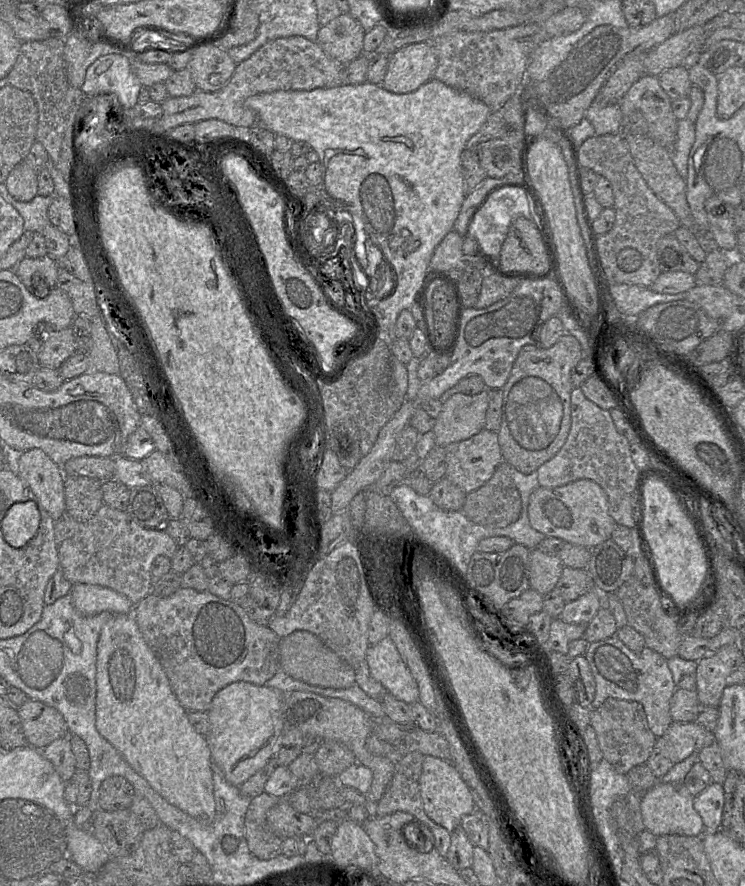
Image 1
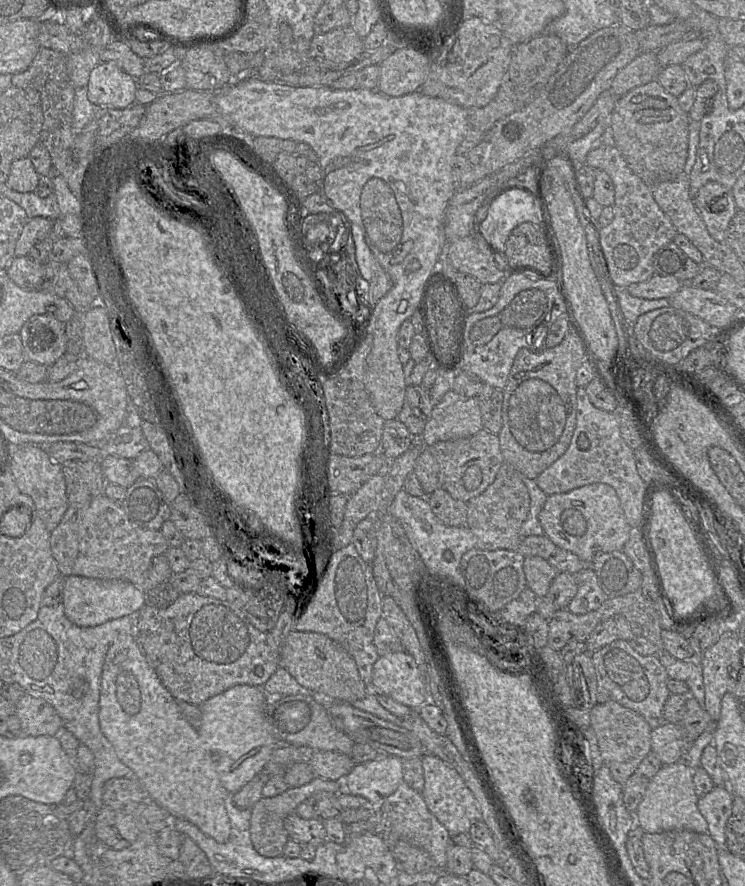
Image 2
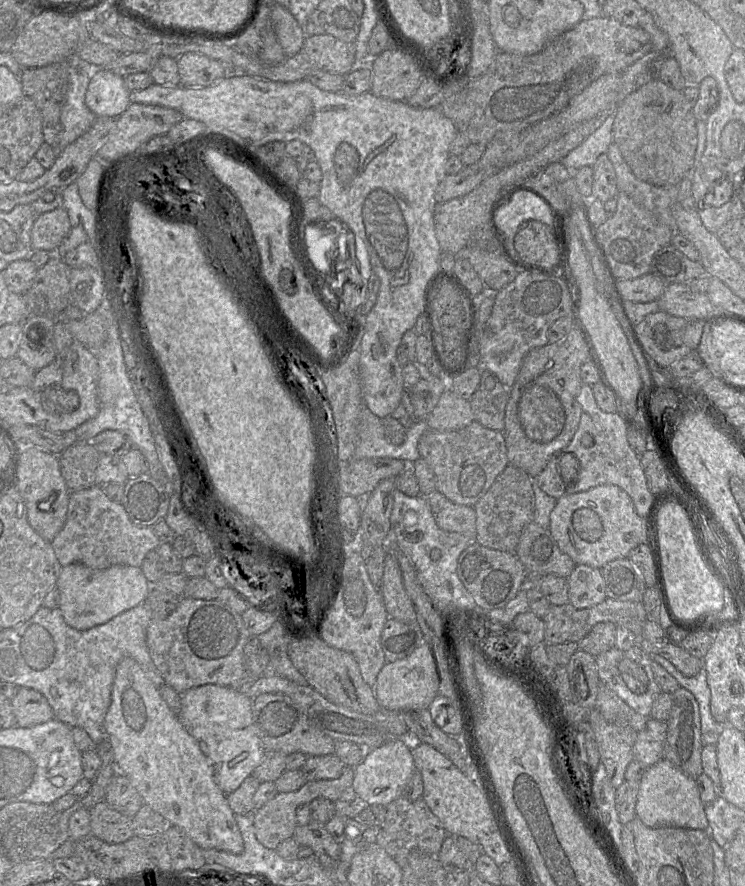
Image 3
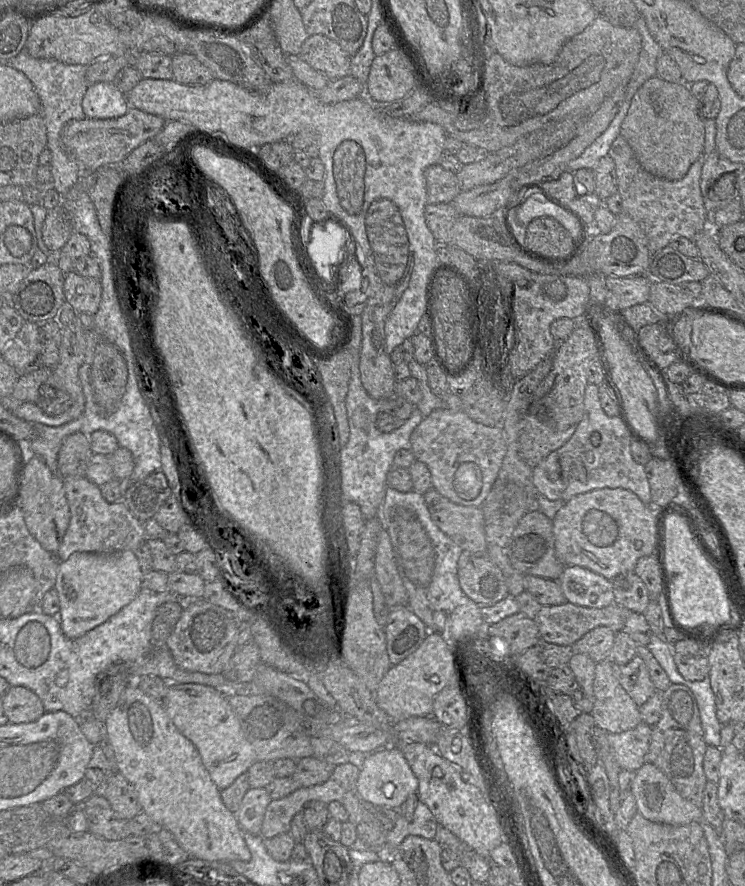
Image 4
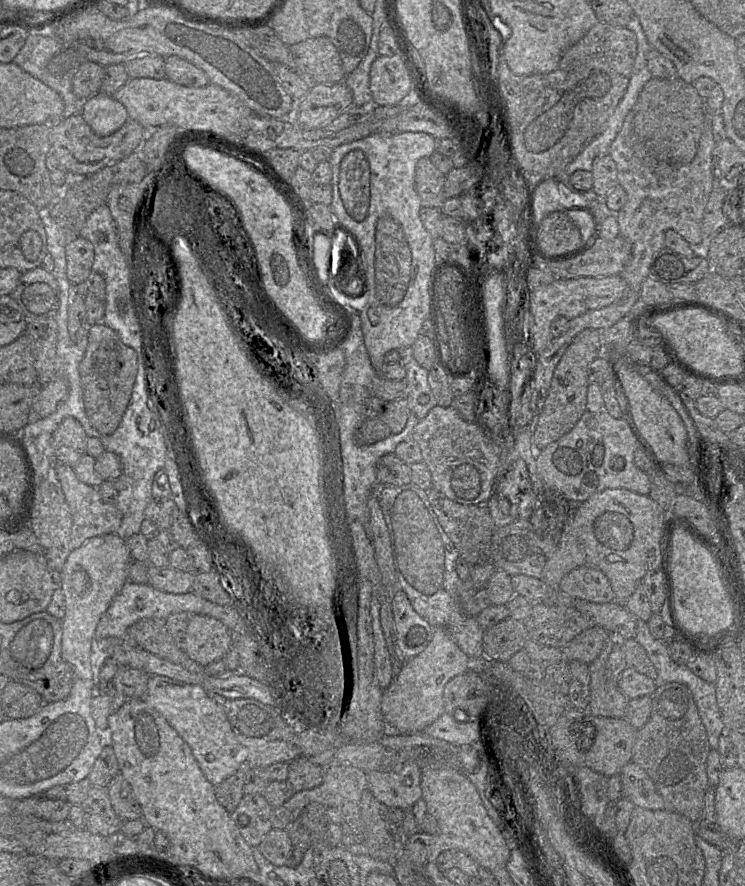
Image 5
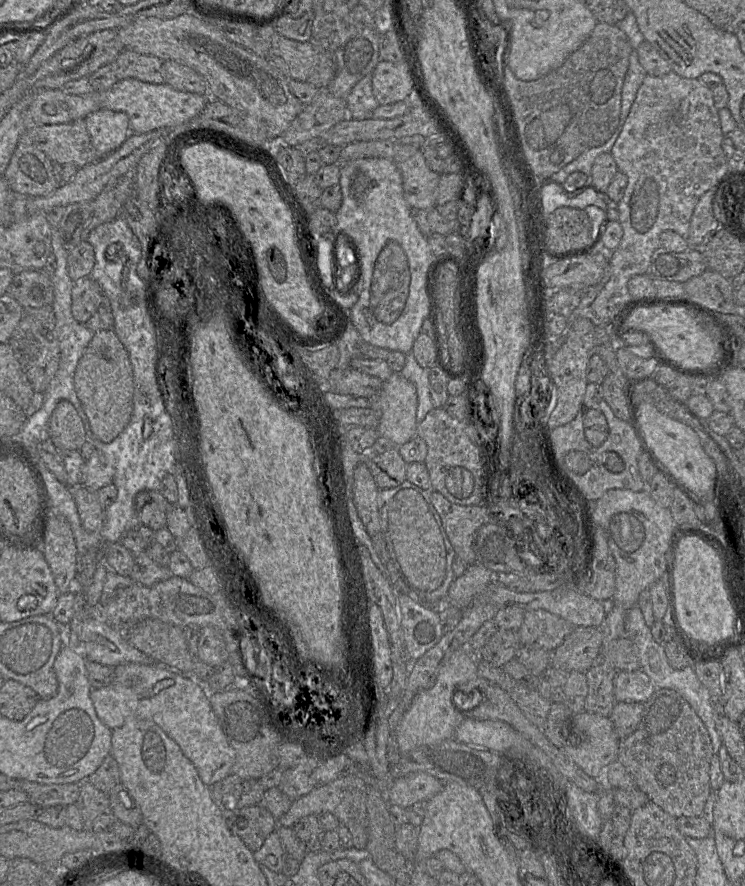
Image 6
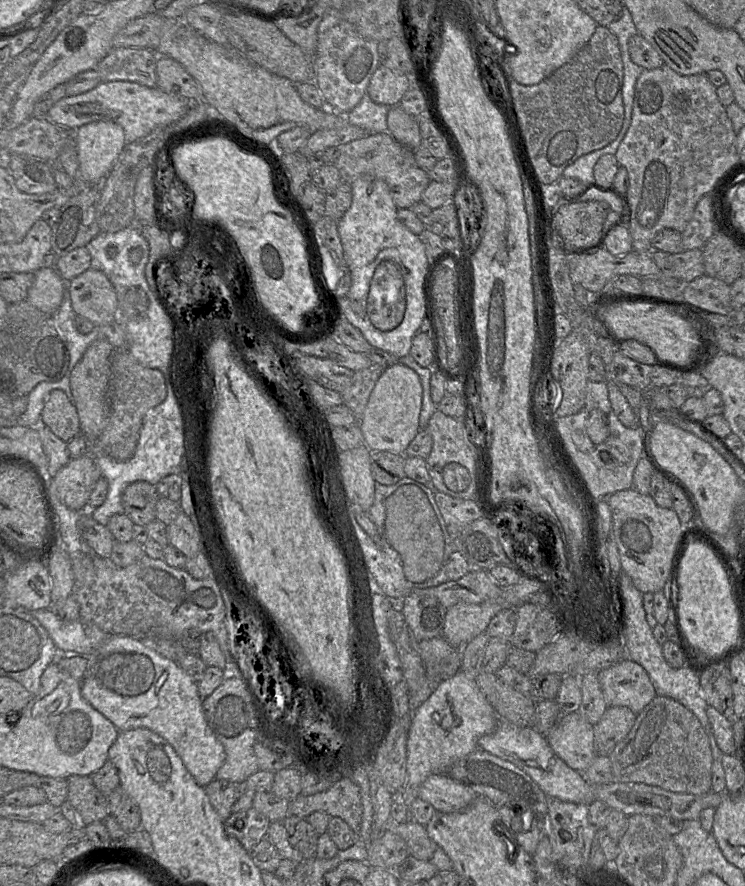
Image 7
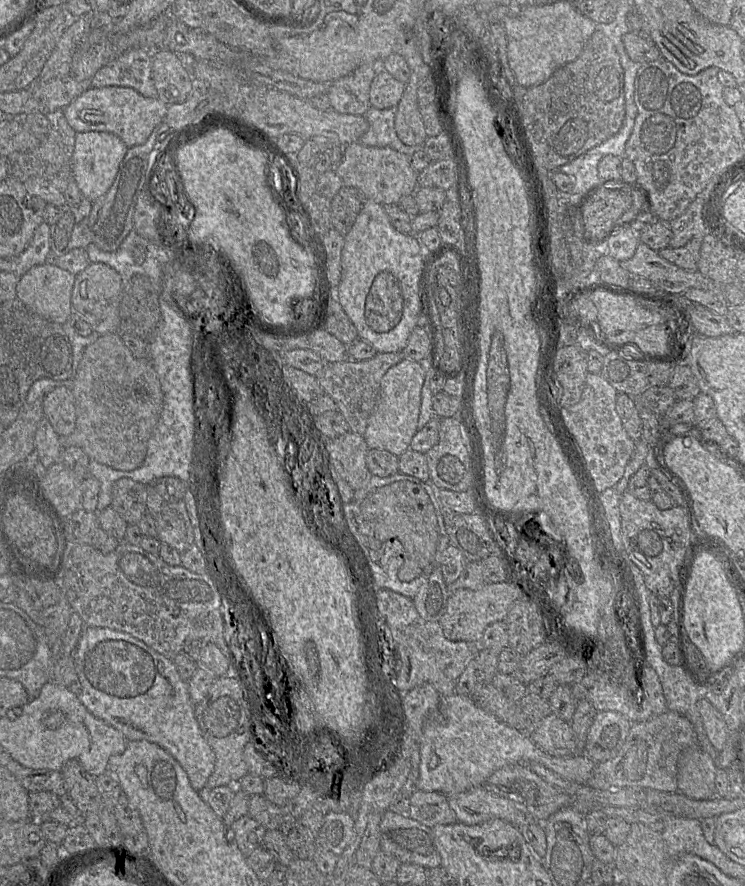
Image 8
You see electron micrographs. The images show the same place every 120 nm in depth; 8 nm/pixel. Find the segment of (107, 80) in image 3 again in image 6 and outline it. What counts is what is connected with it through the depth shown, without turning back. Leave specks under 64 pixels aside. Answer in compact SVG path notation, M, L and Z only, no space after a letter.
M100 109L87 115L84 120L99 158L119 148L130 134L129 118L124 112Z

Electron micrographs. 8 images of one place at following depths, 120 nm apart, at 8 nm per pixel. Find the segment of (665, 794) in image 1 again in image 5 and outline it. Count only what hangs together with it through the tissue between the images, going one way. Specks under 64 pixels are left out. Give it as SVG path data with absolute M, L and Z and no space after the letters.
M631 761L620 771L623 785L623 796L627 797L635 806L664 810L665 802L657 792L649 775L638 764Z

